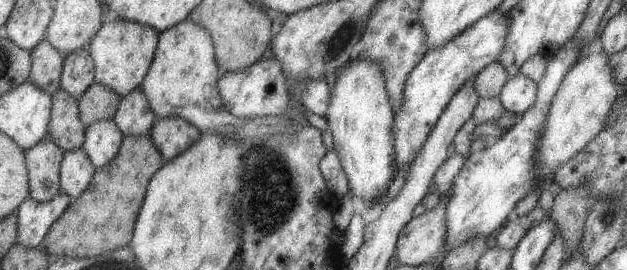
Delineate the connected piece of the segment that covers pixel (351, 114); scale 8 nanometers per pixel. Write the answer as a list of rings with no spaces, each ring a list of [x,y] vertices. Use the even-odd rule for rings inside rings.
[[[370,59],[350,60],[348,66],[331,88],[331,97],[325,114],[342,168],[347,174],[351,193],[360,197],[367,207],[376,204],[381,192],[388,189],[396,170],[391,128],[395,112],[386,88],[381,66]]]

